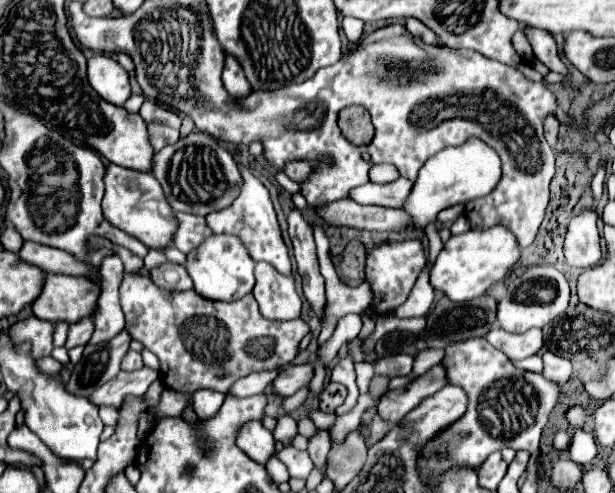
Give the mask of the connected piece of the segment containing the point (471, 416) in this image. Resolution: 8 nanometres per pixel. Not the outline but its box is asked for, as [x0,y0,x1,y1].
[426,338,560,474]

